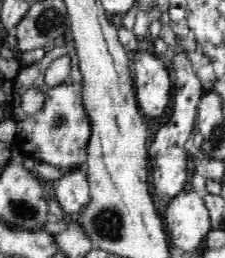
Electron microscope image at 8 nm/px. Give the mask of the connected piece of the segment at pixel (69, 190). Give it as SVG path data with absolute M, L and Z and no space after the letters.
M84 168L71 169L53 181L55 199L66 218L78 216L89 203L90 187Z

